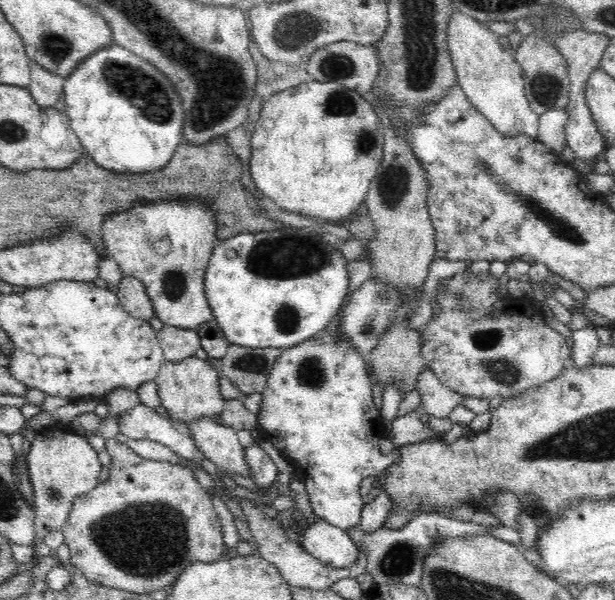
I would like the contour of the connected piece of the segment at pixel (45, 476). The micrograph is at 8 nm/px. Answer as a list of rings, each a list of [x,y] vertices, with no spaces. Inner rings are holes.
[[[42,430],[31,442],[31,449],[26,455],[29,480],[33,487],[35,537],[43,541],[46,532],[60,530],[68,520],[76,496],[94,490],[99,484],[101,464],[98,453],[86,437],[74,431]]]

